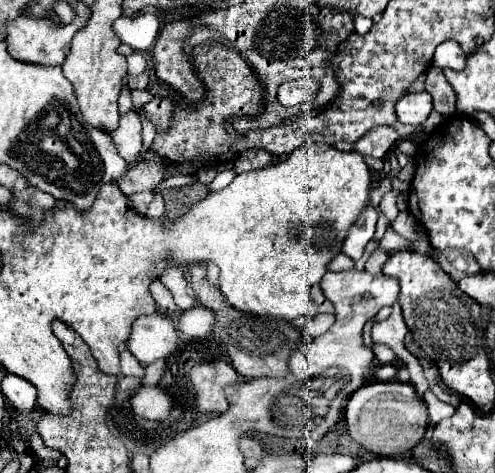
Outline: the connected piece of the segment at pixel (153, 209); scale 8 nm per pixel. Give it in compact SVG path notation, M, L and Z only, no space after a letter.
M155 196L155 200L149 204L145 216L147 218L161 218L165 214L165 208L163 208L163 198L161 196Z

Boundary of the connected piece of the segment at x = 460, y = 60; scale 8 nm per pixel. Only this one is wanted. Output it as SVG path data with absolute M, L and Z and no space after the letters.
M453 40L439 44L437 50L435 50L435 58L433 58L435 66L439 66L439 68L443 68L443 70L445 70L445 68L461 70L461 68L465 68L465 60L467 60L465 52L463 52L461 46L459 46L457 42L453 42Z

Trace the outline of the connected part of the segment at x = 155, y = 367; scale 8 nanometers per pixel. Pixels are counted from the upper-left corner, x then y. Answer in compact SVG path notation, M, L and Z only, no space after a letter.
M157 360L145 366L145 374L143 374L143 384L159 384L161 374L163 374L163 366L165 360Z

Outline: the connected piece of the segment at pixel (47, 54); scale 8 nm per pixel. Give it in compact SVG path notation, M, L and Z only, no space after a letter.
M81 2L75 6L75 20L67 26L57 26L53 24L49 18L47 20L31 20L31 18L15 18L7 24L7 42L9 42L9 54L15 56L17 60L23 62L33 62L33 64L63 64L69 48L71 48L71 38L75 36L77 28L81 28L85 24L85 20L89 18L91 10L87 6L83 6Z

